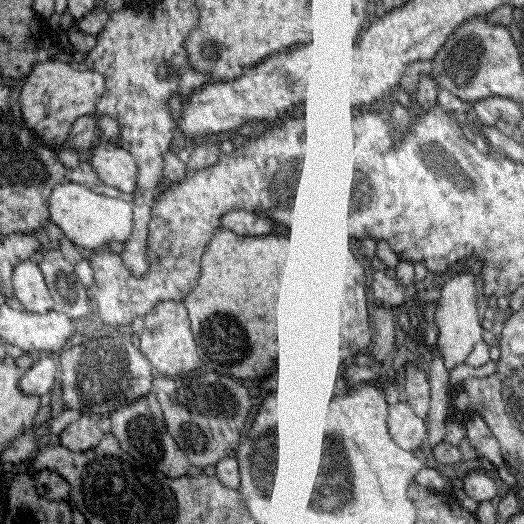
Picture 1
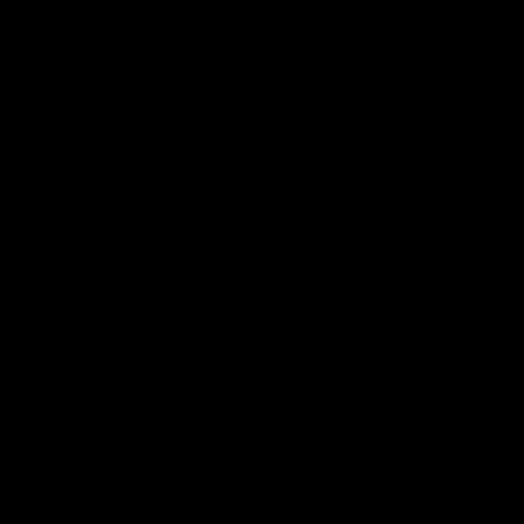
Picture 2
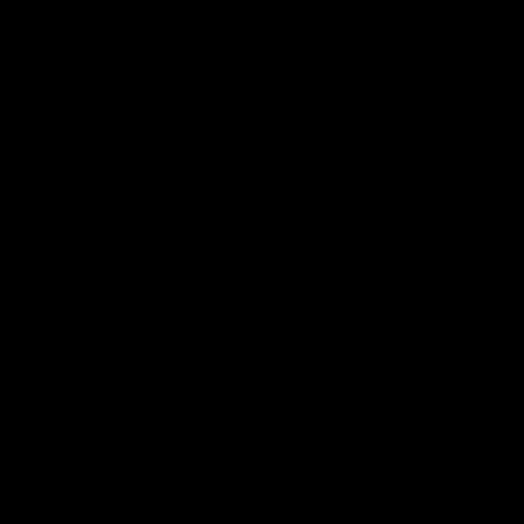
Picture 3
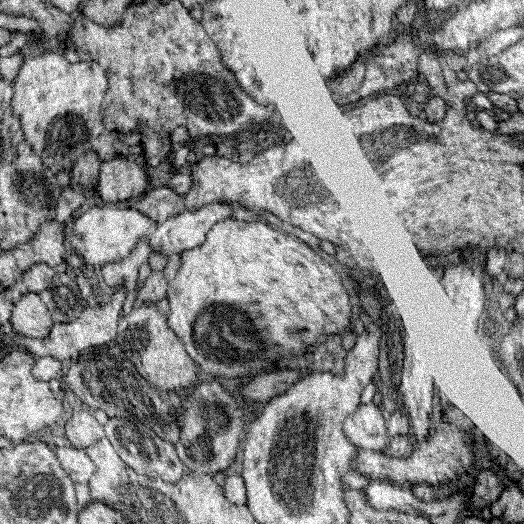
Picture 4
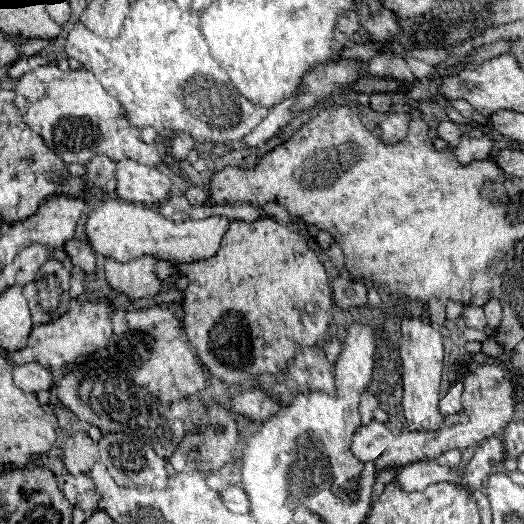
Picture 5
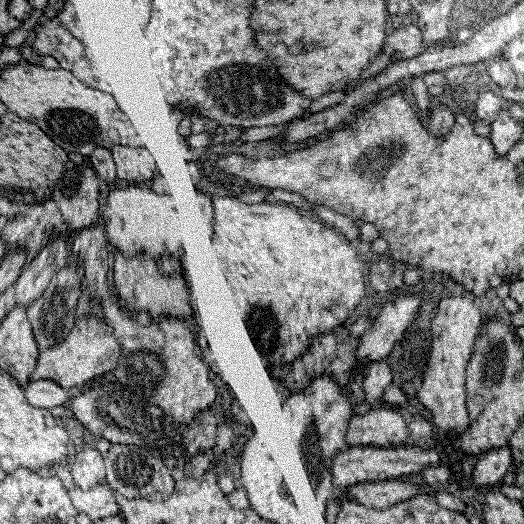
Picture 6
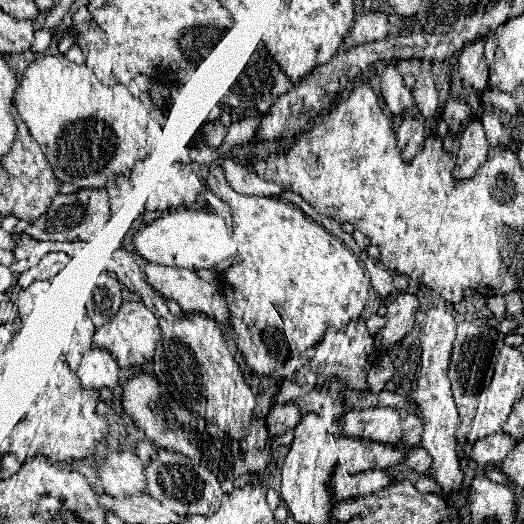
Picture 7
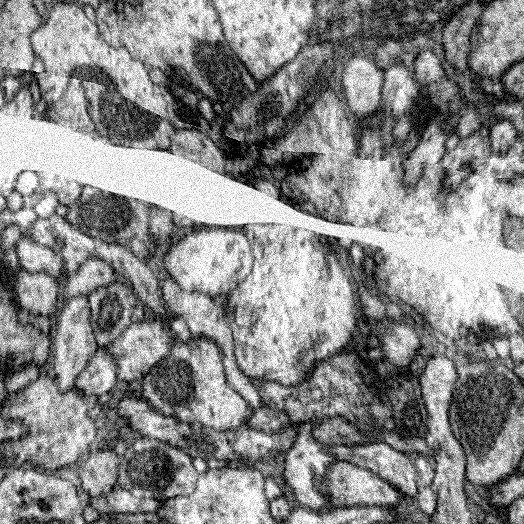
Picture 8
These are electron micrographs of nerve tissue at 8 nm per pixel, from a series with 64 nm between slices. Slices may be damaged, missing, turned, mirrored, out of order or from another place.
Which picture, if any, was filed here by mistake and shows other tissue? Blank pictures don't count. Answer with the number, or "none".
none

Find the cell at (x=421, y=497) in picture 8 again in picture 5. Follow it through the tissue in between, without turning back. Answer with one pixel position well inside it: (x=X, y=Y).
(x=450, y=459)

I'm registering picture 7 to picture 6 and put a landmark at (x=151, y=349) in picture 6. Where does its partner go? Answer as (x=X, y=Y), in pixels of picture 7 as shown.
(x=184, y=338)

